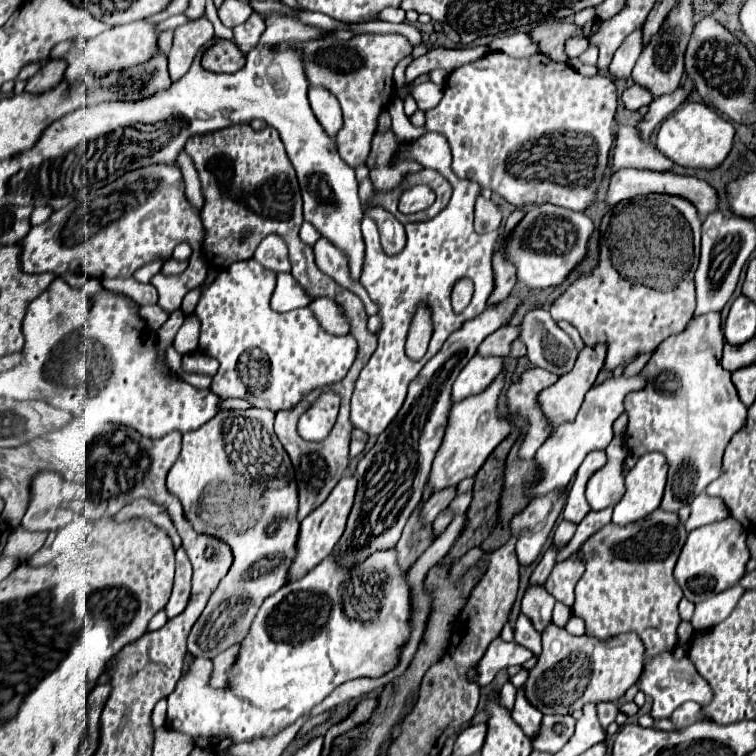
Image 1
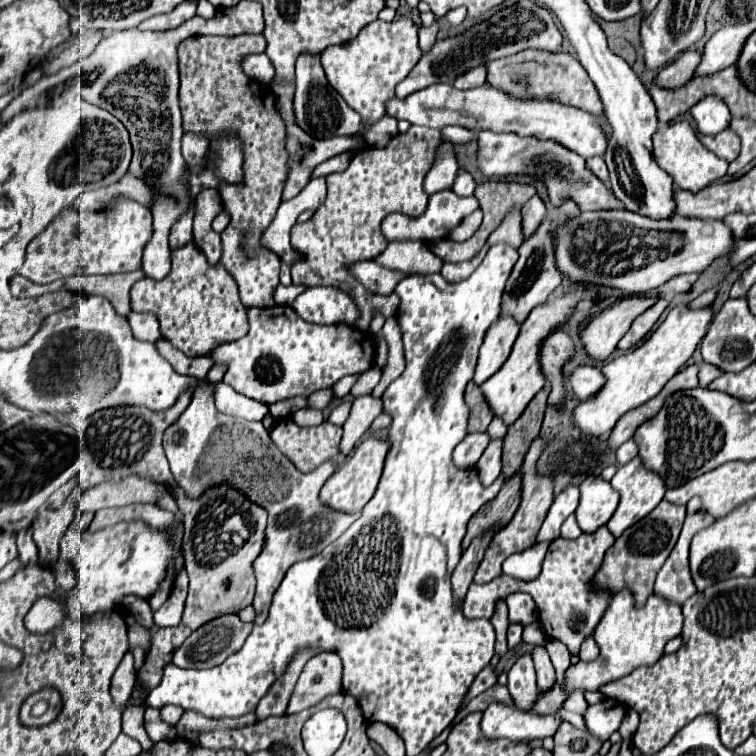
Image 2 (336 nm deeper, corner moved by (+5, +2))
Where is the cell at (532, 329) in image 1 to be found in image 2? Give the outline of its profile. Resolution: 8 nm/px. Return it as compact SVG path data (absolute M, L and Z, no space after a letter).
M584 366L584 368L578 368L576 374L570 376L570 382L572 382L576 396L580 400L586 400L586 398L592 398L594 394L598 394L598 390L602 388L602 382L606 382L606 378L602 376L600 368Z

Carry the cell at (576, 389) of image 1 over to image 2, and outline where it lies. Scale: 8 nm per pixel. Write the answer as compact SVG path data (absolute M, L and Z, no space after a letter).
M626 294L612 308L604 310L600 316L596 316L590 322L590 326L582 334L586 352L596 360L606 360L616 350L616 344L626 334L626 330L634 322L634 318L638 314L646 312L660 298L662 298L660 294L658 296Z

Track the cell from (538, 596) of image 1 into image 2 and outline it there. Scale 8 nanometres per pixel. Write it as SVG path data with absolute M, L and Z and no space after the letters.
M536 646L534 648L534 668L536 668L536 676L538 676L538 692L540 694L546 694L554 688L556 684L556 678L554 678L554 668L552 668L552 662L548 658L548 652L542 648L542 646Z

